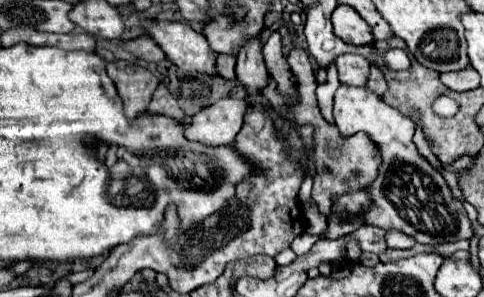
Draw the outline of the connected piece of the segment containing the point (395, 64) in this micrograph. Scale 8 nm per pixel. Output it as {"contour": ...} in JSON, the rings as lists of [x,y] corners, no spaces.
{"contour":[[[390,49],[386,53],[386,63],[388,63],[390,69],[400,71],[400,69],[408,69],[410,67],[410,57],[402,49]]]}

